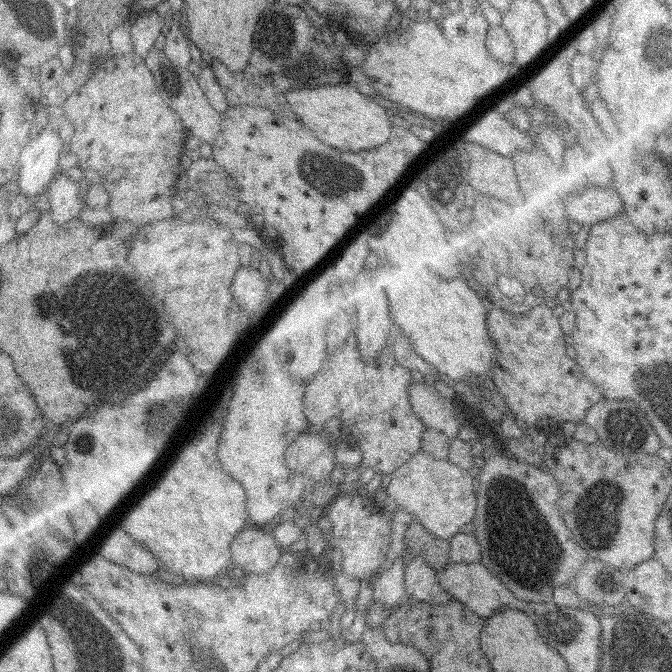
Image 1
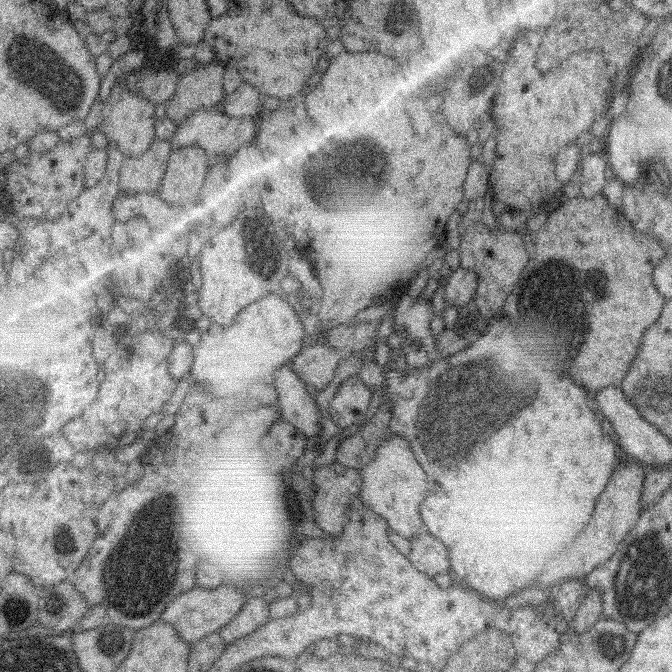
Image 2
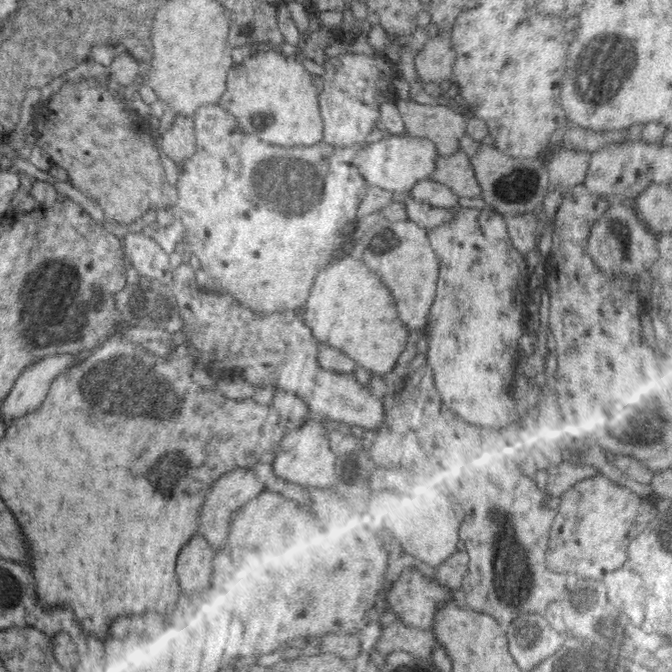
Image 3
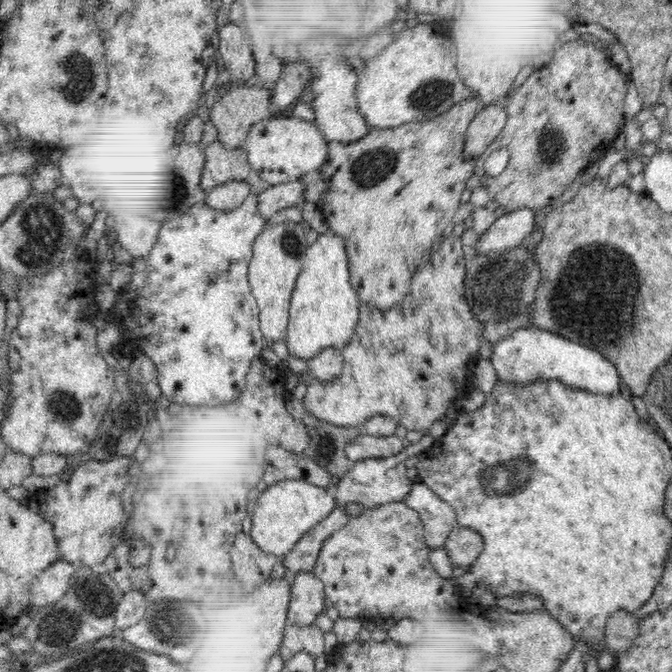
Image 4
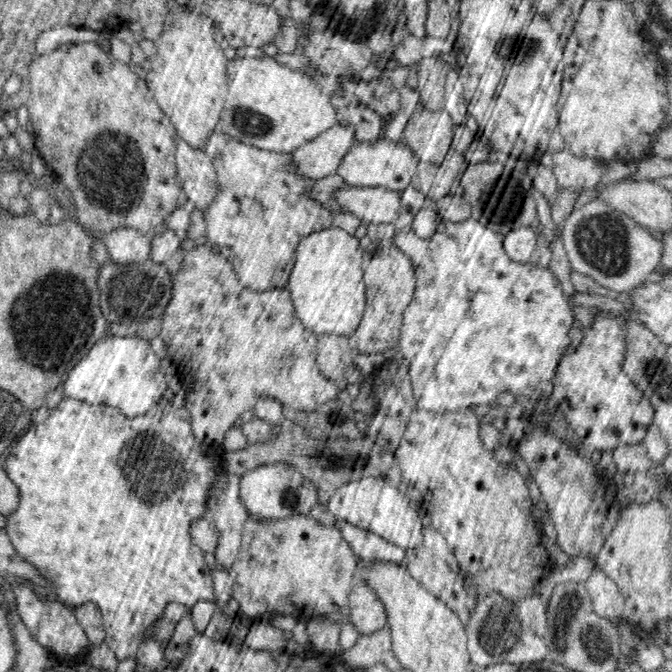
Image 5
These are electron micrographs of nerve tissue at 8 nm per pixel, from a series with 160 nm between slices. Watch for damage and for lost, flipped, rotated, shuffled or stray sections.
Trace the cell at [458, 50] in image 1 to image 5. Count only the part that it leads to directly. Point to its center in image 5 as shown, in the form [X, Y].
[317, 160]

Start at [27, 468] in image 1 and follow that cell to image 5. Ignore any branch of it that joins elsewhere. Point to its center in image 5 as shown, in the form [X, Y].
[122, 374]

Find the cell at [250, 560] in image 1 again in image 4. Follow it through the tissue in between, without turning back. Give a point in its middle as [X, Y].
[462, 544]

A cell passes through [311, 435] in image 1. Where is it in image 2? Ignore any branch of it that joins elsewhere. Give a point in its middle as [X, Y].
[334, 484]

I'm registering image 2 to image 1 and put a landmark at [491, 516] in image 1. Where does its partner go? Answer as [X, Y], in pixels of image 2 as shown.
[165, 546]

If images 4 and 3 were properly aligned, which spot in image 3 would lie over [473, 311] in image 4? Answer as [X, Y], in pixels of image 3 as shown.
[158, 312]

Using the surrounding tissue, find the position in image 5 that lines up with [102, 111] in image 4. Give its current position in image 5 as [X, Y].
[565, 117]

